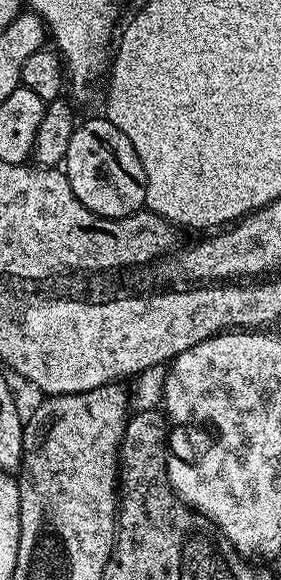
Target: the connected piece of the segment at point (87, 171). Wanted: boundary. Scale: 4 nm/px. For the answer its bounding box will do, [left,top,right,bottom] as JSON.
[65,118,147,220]

